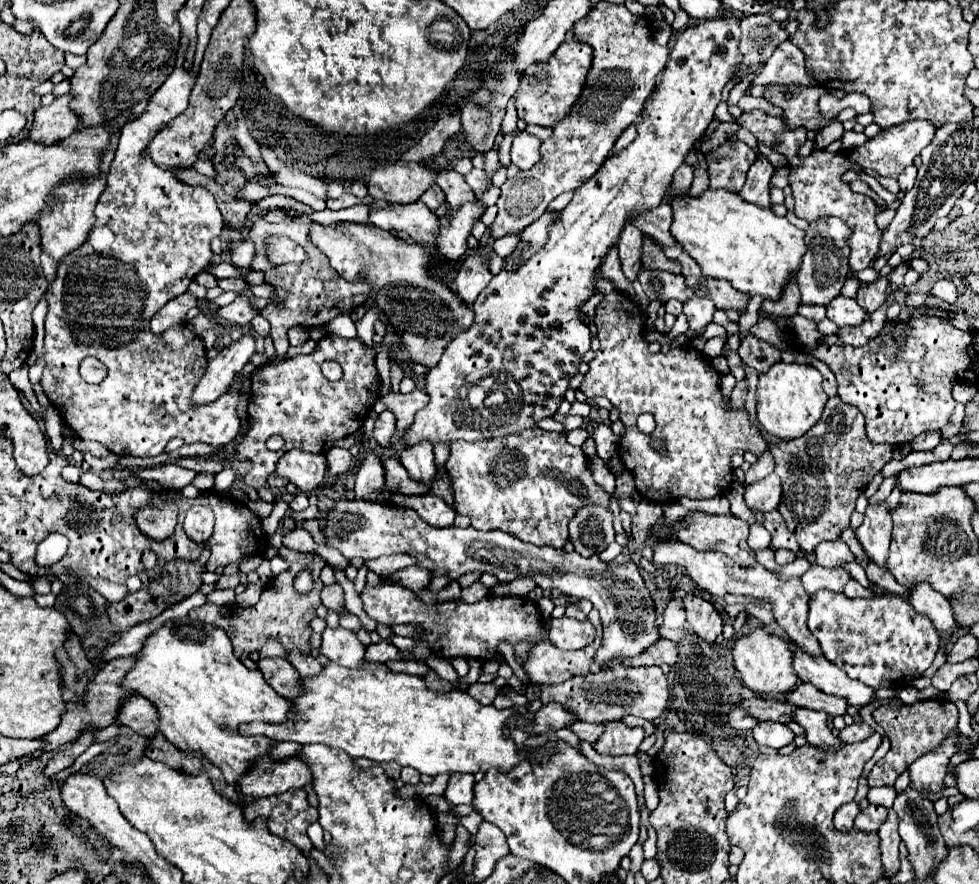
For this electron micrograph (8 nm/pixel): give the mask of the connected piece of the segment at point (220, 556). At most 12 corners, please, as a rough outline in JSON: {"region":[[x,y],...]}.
{"region":[[201,492],[215,512],[207,570],[257,556],[261,520],[237,500]]}

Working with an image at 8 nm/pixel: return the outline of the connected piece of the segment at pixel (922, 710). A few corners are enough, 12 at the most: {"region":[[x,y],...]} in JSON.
{"region":[[925,700],[879,706],[891,748],[869,786],[893,786],[917,758],[957,732],[957,706]]}

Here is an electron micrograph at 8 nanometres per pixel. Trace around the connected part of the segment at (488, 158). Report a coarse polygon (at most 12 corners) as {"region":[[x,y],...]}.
{"region":[[495,148],[485,152],[485,174],[491,182],[499,170],[499,152]]}

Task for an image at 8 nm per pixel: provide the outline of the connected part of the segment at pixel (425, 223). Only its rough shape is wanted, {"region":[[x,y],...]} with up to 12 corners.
{"region":[[421,200],[369,206],[369,222],[403,230],[421,246],[437,238],[437,216]]}

